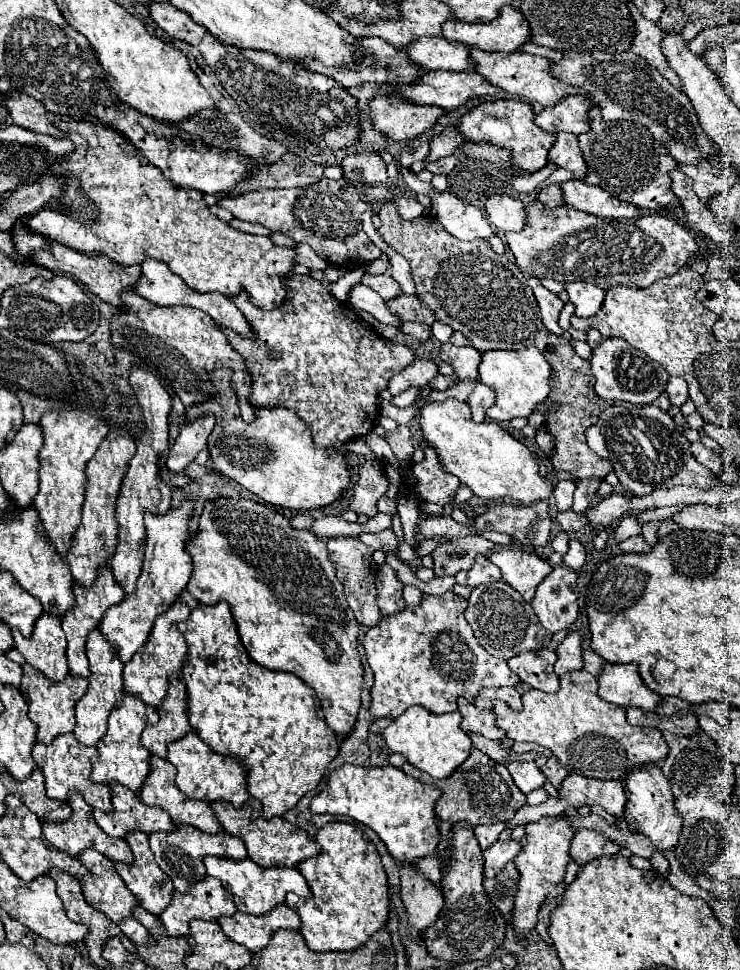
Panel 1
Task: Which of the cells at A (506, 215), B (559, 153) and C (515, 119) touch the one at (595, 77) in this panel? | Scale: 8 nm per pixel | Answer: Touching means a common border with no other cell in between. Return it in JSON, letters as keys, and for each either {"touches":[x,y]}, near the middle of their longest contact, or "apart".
{"A":"apart","B":"apart","C":"apart"}

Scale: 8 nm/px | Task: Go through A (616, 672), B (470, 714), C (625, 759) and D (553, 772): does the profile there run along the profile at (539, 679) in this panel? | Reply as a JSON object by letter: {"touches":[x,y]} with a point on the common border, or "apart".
{"A":"apart","B":"apart","C":{"touches":[548,692]},"D":"apart"}

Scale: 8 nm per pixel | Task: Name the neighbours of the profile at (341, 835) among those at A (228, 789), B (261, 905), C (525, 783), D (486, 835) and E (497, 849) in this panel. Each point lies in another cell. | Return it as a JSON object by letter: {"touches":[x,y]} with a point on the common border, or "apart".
{"A":"apart","B":{"touches":[297,894]},"C":"apart","D":"apart","E":"apart"}

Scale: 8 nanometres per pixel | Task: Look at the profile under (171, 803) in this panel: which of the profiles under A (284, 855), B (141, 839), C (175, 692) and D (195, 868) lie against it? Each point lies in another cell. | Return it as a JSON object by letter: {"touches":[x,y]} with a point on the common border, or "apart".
{"A":{"touches":[216,816]},"B":"apart","C":{"touches":[158,756]},"D":{"touches":[199,829]}}

